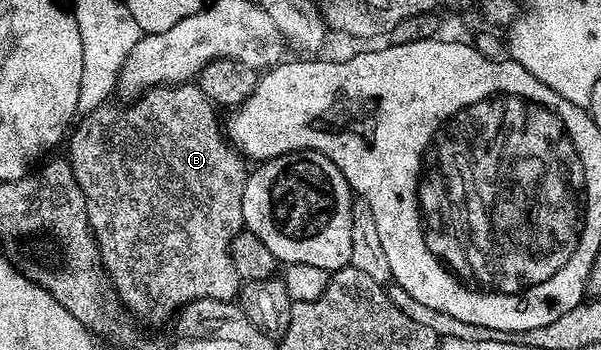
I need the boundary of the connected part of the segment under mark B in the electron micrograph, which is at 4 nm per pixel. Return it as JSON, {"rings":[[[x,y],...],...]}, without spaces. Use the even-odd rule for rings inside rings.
{"rings":[[[183,83],[181,85],[158,85],[154,89],[148,89],[141,97],[133,98],[129,103],[122,103],[126,105],[114,105],[115,103],[107,103],[96,107],[91,113],[85,114],[73,126],[72,132],[68,137],[68,145],[70,141],[70,154],[68,154],[68,160],[72,171],[76,175],[76,183],[80,183],[80,191],[84,191],[84,203],[86,204],[86,210],[88,211],[88,223],[90,224],[91,231],[94,232],[94,238],[98,244],[98,255],[102,260],[102,265],[106,269],[106,274],[110,276],[110,283],[115,292],[118,293],[118,300],[133,316],[137,318],[139,322],[151,321],[152,324],[158,325],[161,321],[166,321],[175,316],[181,310],[182,306],[190,305],[193,301],[199,301],[200,299],[212,299],[213,301],[234,301],[238,296],[238,290],[240,288],[240,278],[236,275],[236,267],[232,267],[232,259],[230,258],[230,244],[232,239],[237,233],[243,232],[244,226],[242,224],[242,204],[244,203],[244,187],[246,186],[246,178],[248,176],[248,165],[244,160],[241,153],[230,144],[229,140],[224,136],[223,130],[220,128],[220,121],[214,118],[214,112],[216,112],[216,106],[213,101],[209,101],[204,95],[204,91],[198,88],[194,83]]]}

